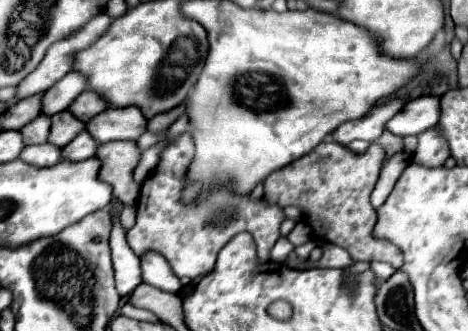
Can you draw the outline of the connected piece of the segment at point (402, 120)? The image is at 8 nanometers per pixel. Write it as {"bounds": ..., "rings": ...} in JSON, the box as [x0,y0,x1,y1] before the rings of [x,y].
{"bounds":[387,95,441,135],"rings":[[[421,95],[409,101],[389,123],[387,129],[395,135],[419,135],[421,131],[439,123],[441,115],[439,95]]]}

